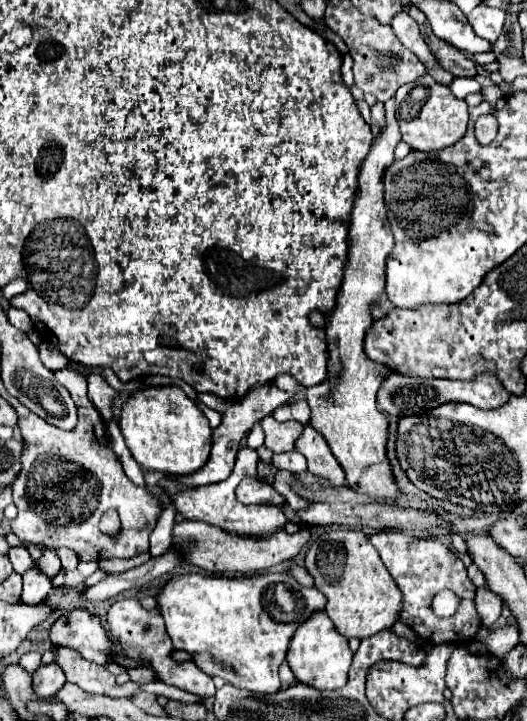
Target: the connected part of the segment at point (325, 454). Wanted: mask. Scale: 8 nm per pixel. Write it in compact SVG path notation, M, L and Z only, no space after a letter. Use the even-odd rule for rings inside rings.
M307 424L296 442L296 450L302 452L308 460L308 470L316 476L328 478L332 486L340 488L346 482L344 470L340 462L332 456L332 450L328 450L328 444L311 425Z

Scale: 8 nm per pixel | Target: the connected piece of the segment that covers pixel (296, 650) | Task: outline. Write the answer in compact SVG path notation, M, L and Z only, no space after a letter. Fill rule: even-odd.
M316 610L294 632L290 646L288 646L286 662L290 664L294 676L300 682L310 684L310 686L320 688L320 690L336 690L336 688L344 686L344 682L348 678L348 668L352 662L352 650L348 648L348 640L336 632L336 628L332 626L332 620L326 616L326 612Z

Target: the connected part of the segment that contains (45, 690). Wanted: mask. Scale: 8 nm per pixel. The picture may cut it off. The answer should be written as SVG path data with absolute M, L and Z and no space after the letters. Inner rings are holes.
M54 662L42 664L32 674L32 686L34 686L34 694L38 698L50 698L50 696L54 696L64 682L66 682L64 672Z

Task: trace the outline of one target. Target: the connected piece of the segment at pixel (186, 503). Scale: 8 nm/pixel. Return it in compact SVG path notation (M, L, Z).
M248 446L240 448L240 452L236 456L236 466L230 474L230 478L226 478L222 482L216 482L216 484L208 484L208 486L200 486L200 488L188 488L188 490L178 492L176 496L172 496L172 502L174 502L176 510L186 520L204 520L212 526L222 528L228 534L240 534L240 536L248 536L248 538L268 538L268 536L272 536L280 526L284 526L288 522L284 512L276 510L274 506L244 506L244 504L236 502L236 496L234 496L234 490L240 484L240 478L246 478L246 476L258 478L256 464L258 464L256 450L252 450Z

